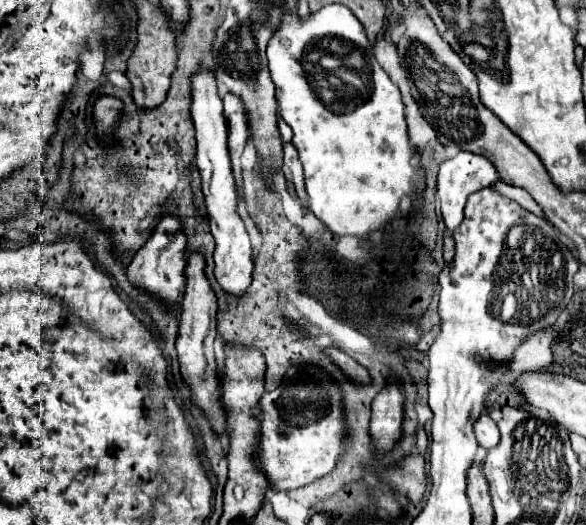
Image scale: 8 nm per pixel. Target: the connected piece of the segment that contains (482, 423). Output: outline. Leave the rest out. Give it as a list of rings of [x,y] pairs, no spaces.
[[[481,416],[477,422],[475,422],[475,436],[479,440],[479,444],[487,450],[495,448],[499,444],[499,428],[497,424],[489,418],[489,416]]]

